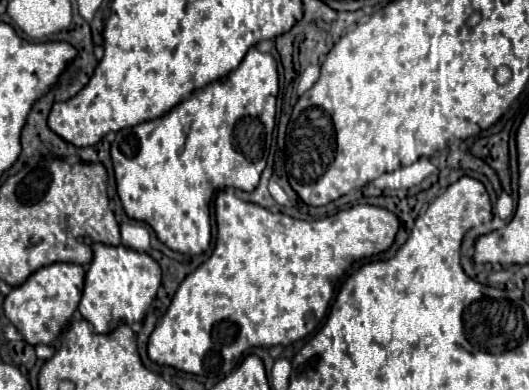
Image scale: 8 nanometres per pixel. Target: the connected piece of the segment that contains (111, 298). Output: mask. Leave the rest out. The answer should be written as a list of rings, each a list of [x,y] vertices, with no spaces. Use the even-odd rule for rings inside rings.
[[[93,245],[93,261],[87,269],[85,289],[79,303],[79,313],[89,321],[99,335],[111,333],[121,323],[141,323],[161,285],[161,267],[147,253],[137,253],[123,245],[111,247]]]

